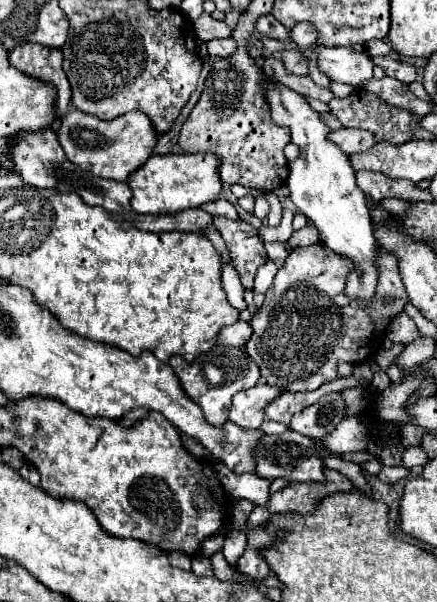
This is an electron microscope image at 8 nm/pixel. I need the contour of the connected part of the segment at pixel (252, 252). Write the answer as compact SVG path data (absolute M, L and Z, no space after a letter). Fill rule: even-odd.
M216 217L214 227L220 231L230 249L232 263L238 271L242 285L246 289L252 289L254 273L268 261L264 245L258 239L258 229L254 229L250 223L242 219L232 221L224 217Z

